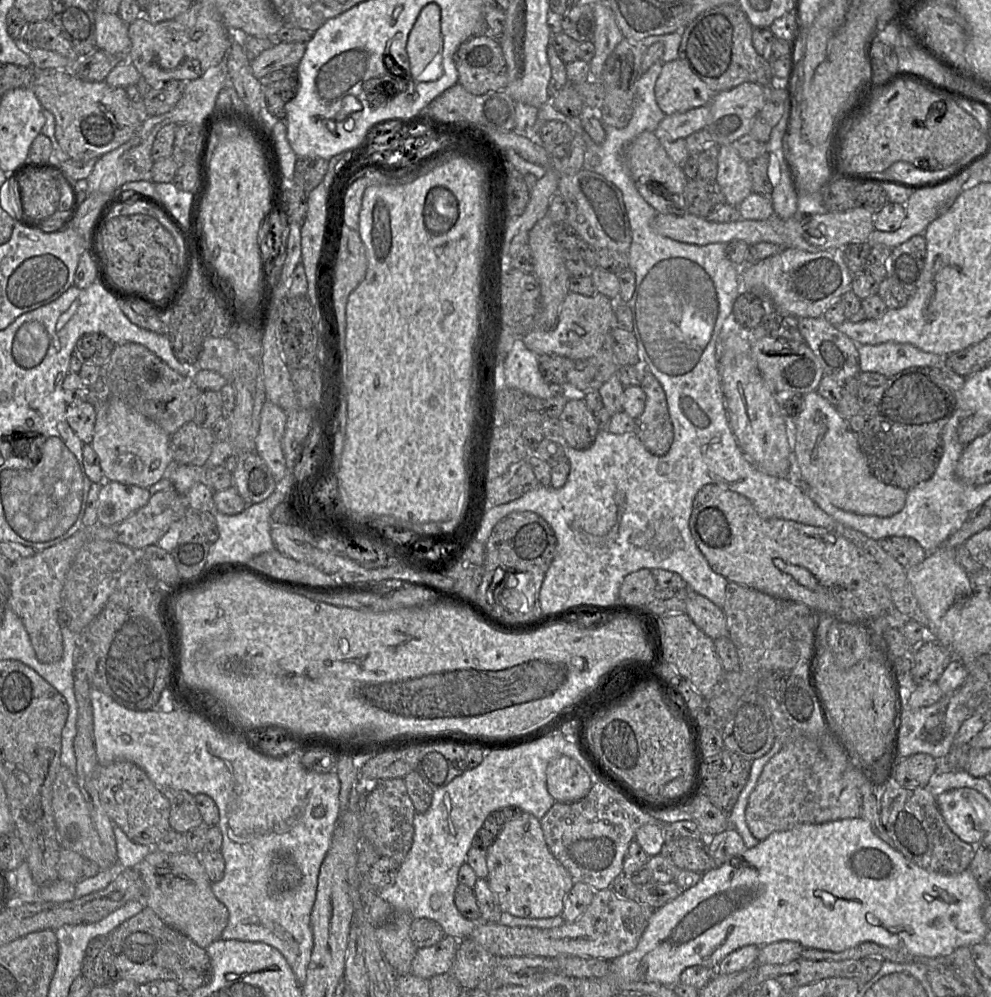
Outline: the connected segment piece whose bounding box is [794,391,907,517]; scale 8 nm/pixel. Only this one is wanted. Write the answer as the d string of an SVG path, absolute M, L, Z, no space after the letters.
M818 391L803 397L803 408L794 418L794 457L798 476L843 510L882 517L900 512L905 506L907 491L881 482L870 471L856 435L836 406Z

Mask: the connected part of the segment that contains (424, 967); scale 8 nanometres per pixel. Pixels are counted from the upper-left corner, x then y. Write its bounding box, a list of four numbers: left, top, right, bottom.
[411,936,458,979]

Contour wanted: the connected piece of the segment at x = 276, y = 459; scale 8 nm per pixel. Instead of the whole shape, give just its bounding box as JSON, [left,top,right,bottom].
[255,400,286,483]

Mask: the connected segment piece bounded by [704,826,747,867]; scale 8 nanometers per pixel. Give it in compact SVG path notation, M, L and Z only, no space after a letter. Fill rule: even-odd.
M730 826L722 833L708 837L704 841L705 851L714 860L716 867L747 850L740 834Z

